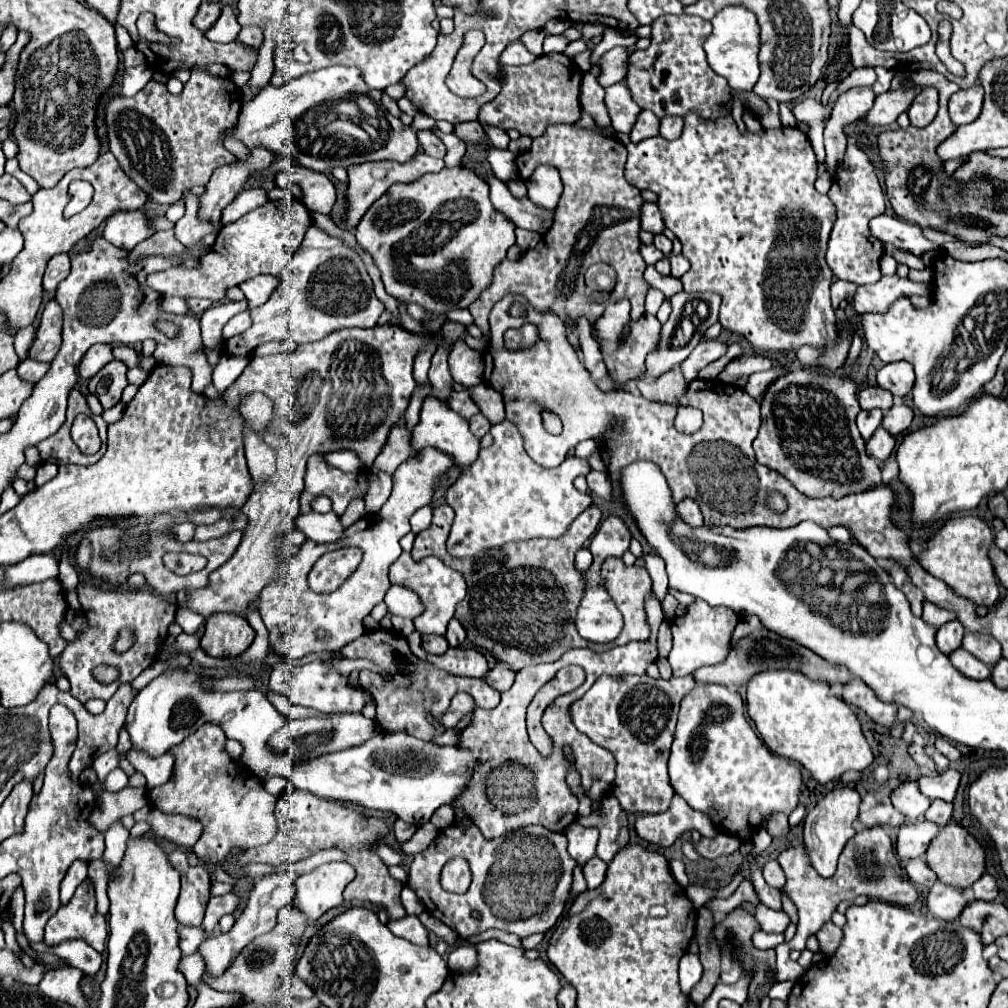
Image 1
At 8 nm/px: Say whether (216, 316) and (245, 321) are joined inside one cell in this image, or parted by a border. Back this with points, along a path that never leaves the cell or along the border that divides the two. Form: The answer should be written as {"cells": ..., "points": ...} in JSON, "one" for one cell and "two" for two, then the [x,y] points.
{"cells":"two","points":[[223,338],[224,325],[226,325],[226,323],[228,323],[228,321],[232,317],[234,317],[234,315],[237,315],[238,313],[247,310]]}

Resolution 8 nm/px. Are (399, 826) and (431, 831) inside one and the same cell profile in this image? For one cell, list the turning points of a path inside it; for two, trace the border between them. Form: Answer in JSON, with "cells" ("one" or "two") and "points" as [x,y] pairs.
{"cells":"two","points":[[401,844],[406,843],[406,841],[410,841],[410,839],[416,834],[417,828]]}

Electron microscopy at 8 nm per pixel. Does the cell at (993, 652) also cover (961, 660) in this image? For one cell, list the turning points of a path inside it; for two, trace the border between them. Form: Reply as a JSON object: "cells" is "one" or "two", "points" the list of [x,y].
{"cells":"two","points":[[962,648],[964,648],[968,653],[974,655],[976,659],[982,661],[983,664],[986,664],[988,665],[988,667],[992,668]]}

